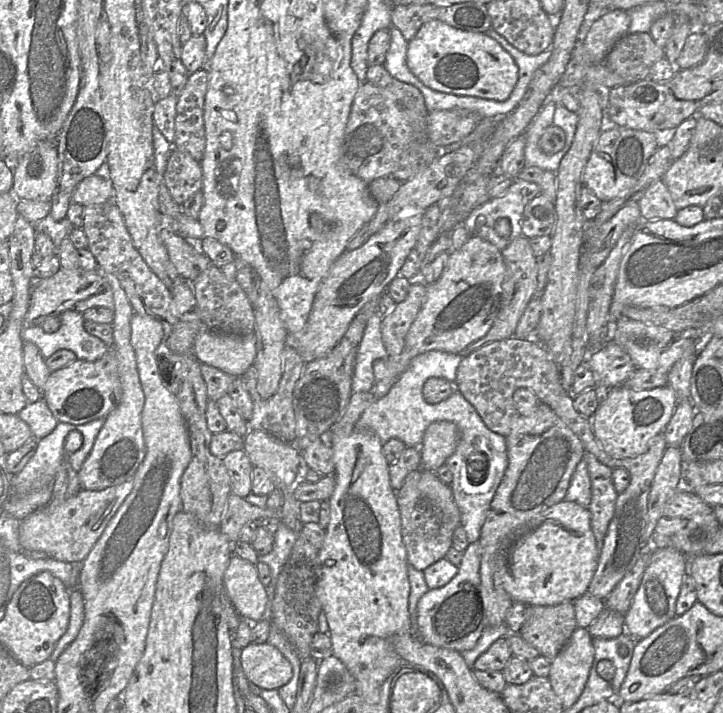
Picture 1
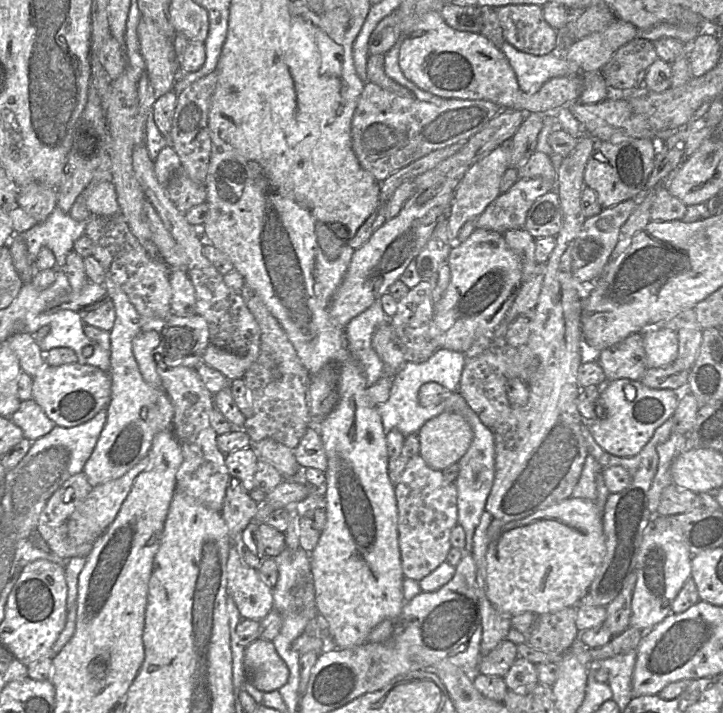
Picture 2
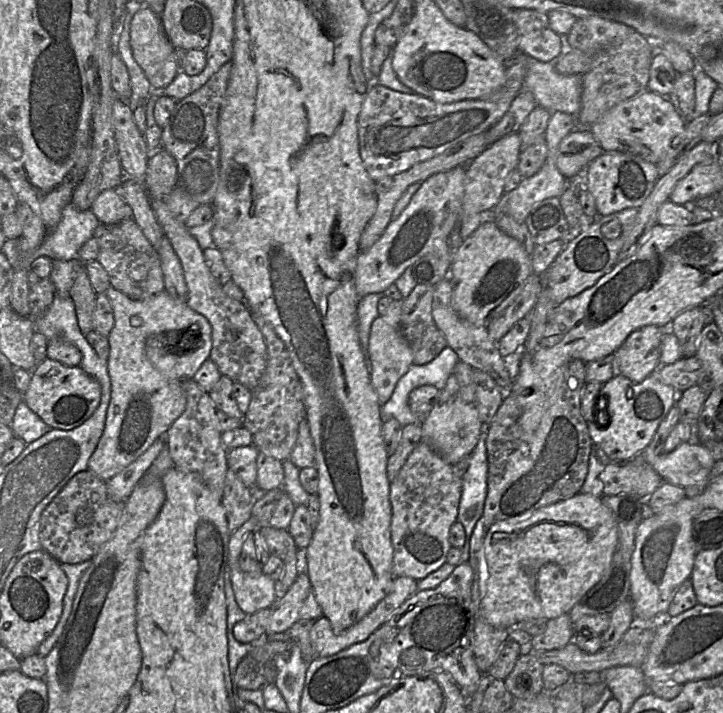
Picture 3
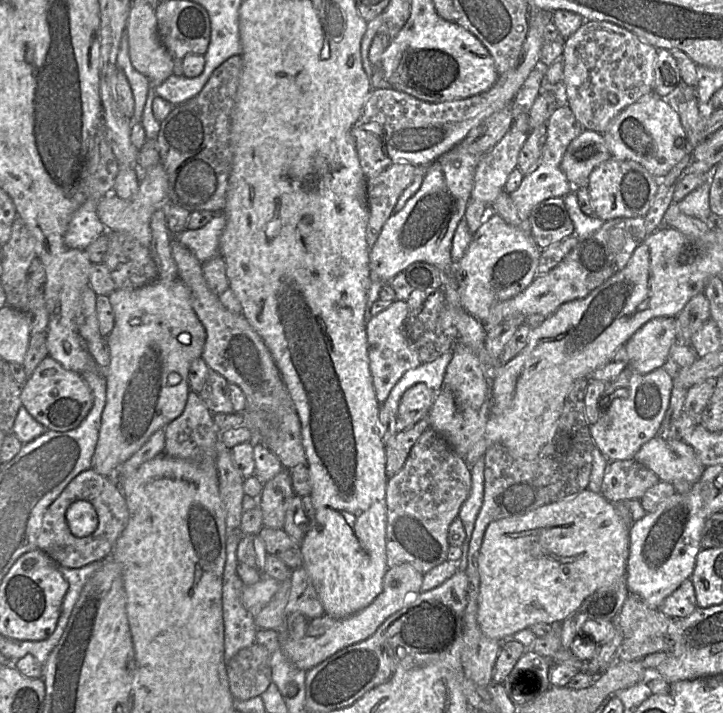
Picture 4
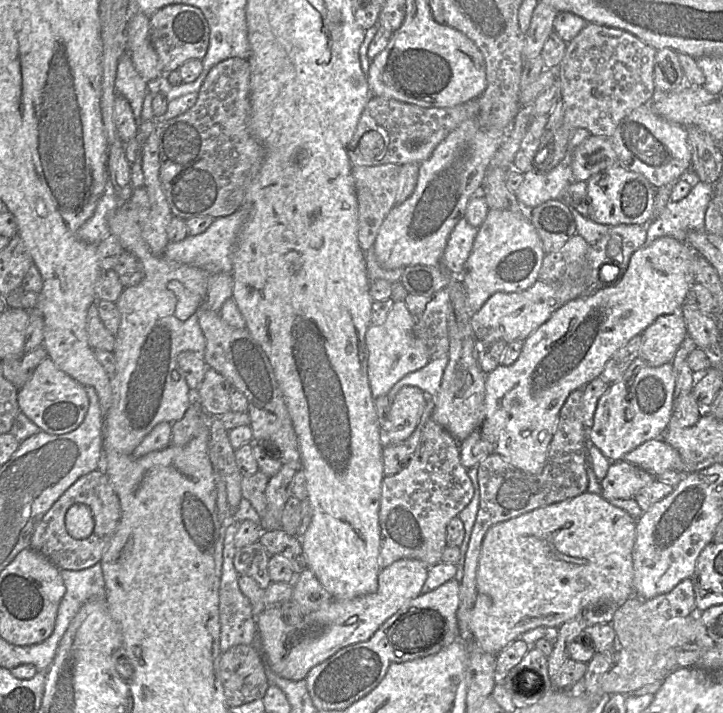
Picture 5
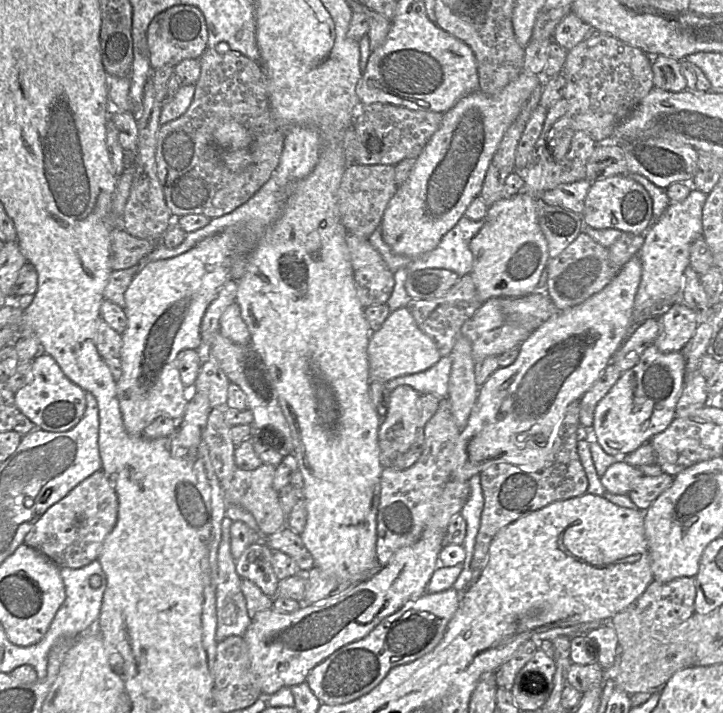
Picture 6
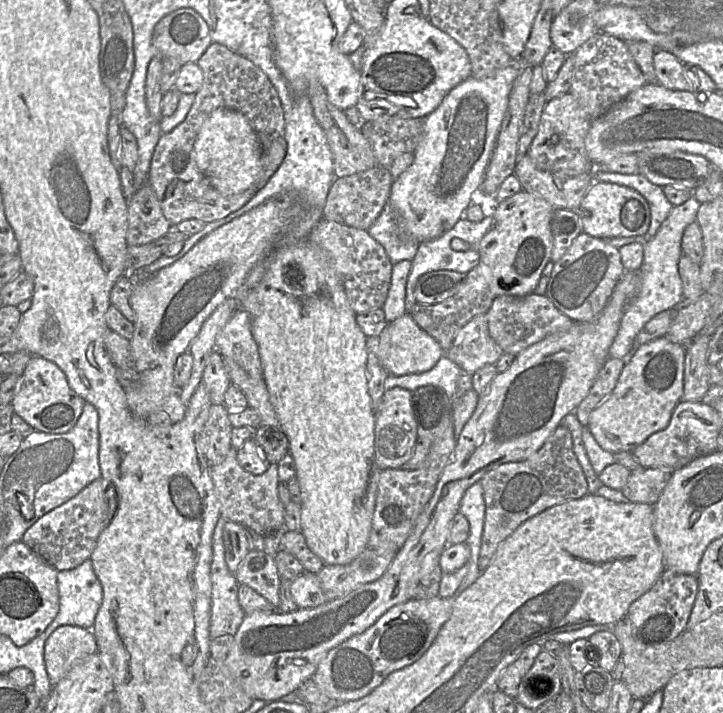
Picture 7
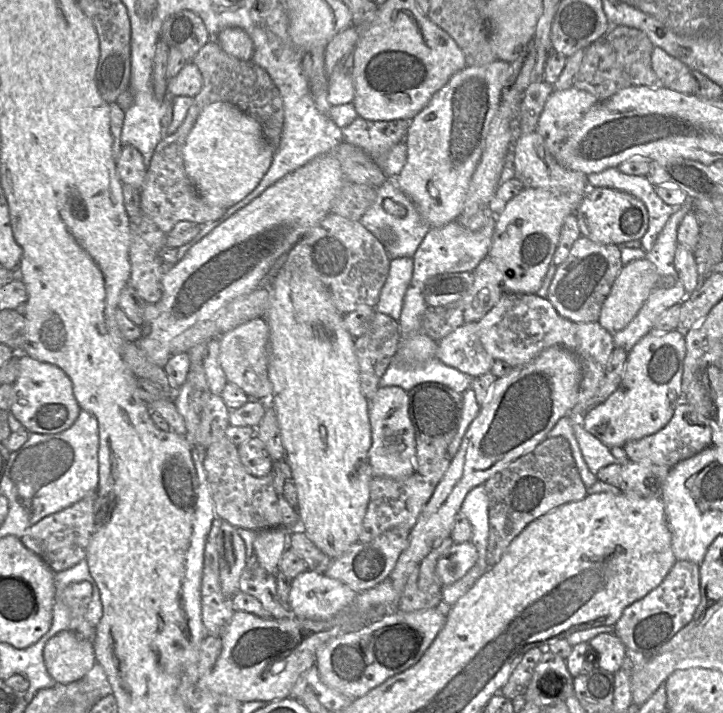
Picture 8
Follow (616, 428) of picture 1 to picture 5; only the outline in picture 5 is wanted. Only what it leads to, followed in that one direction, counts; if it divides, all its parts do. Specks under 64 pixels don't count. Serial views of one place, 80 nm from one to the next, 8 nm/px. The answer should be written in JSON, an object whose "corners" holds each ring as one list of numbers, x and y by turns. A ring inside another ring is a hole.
{"corners":[[641,358,634,360,623,376,611,383,598,400,593,425,587,430,589,445,596,446,606,458,616,462,623,460,627,453,643,443,662,437,673,414,675,386,676,377,672,363,652,367]]}

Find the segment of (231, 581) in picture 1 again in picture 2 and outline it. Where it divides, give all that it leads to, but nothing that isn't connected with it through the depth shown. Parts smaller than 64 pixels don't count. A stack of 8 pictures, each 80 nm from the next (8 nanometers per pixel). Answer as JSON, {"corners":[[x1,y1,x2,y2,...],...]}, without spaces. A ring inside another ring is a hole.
{"corners":[[232,542,227,561,227,590,240,612,242,619,261,621,273,609,273,588,262,578,257,569,246,566]]}

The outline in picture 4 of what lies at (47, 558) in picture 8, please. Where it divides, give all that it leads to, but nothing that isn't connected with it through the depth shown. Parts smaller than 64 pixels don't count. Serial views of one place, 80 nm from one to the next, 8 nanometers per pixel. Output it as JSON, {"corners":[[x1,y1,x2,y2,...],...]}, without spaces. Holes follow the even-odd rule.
{"corners":[[91,468,89,470,79,473,73,478,70,483,63,489,60,495,49,505,46,509,41,528,37,535,36,544,37,549,47,554,56,564,66,568,81,568,95,561,102,561,106,557,110,556,113,545,124,529,128,520,128,510,124,495,122,494,120,487,113,477,104,477],[85,500,92,504,94,507,98,524,95,531,87,537,78,538,75,537,69,530,66,522,66,511,68,507,75,501]]}

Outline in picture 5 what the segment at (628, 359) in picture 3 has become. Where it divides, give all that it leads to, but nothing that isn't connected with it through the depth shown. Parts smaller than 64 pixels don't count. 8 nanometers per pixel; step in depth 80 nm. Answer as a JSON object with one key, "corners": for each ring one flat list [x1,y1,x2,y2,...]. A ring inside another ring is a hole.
{"corners":[[681,310,677,313,658,317,641,333,641,336,639,358,652,367,671,362,688,336]]}

